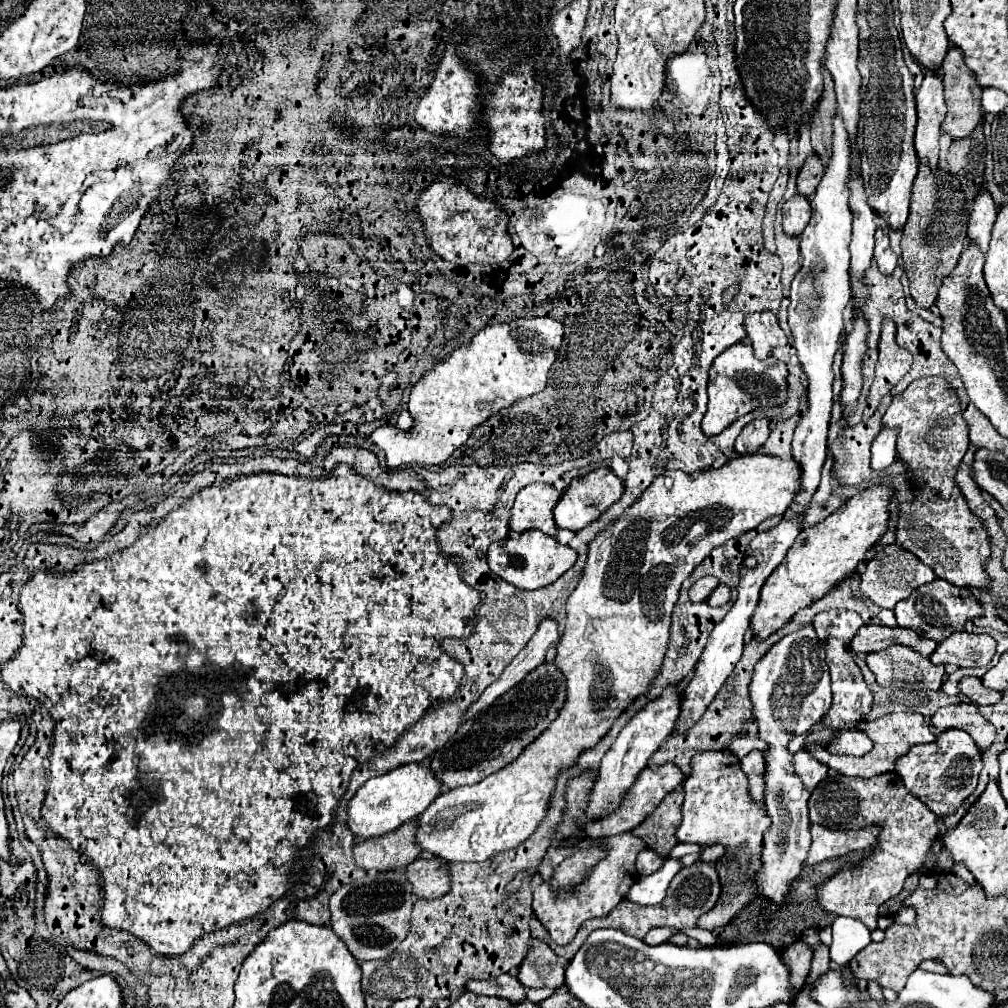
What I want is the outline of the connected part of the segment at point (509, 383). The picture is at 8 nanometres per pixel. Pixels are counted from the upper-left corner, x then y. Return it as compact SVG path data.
M513 318L509 322L497 322L479 330L469 344L459 346L443 360L437 360L433 368L425 370L419 382L411 388L407 410L413 418L413 428L403 432L397 426L377 428L369 440L375 442L383 452L389 468L399 468L405 464L437 466L443 464L455 448L459 448L471 434L471 430L483 424L489 416L511 406L515 400L541 392L547 384L547 370L555 362L559 344L563 338L563 324L553 318Z

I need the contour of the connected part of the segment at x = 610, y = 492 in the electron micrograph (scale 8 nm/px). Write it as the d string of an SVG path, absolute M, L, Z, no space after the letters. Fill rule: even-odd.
M597 468L587 472L583 478L571 480L571 484L563 490L559 502L553 508L553 520L559 528L577 532L585 528L589 522L593 522L595 518L599 518L599 514L619 498L621 498L621 478L617 478L609 468Z

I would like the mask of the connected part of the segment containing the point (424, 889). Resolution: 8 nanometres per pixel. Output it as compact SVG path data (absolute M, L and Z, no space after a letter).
M417 858L405 868L405 878L413 886L417 898L439 898L449 892L447 864L441 864L439 858Z

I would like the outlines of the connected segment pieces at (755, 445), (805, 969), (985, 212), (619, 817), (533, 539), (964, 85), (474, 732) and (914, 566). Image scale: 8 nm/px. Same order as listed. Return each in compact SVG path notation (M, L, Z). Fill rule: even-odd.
M761 416L761 418L755 418L753 422L749 422L739 438L735 440L735 452L739 456L745 456L745 454L753 454L761 448L761 444L765 444L765 440L769 438L771 434L771 420Z
M799 940L797 944L789 946L781 954L781 960L783 960L783 964L789 970L789 984L791 984L791 990L793 992L797 992L805 984L805 980L807 980L811 958L813 958L813 952L811 950L813 950L811 946L803 946L801 940Z
M981 190L977 194L977 198L973 200L973 206L971 206L967 234L969 234L971 242L981 246L983 252L987 250L995 216L997 216L997 208L995 208L995 202L993 202L991 194L987 190Z
M667 762L663 766L645 766L637 774L637 778L631 784L629 792L625 792L621 796L621 804L609 816L605 816L601 820L587 820L583 824L583 832L589 838L601 838L601 836L613 836L613 834L621 834L621 832L633 830L635 826L639 826L659 806L659 802L665 798L667 792L675 790L681 784L681 780L683 780L683 772L673 762Z
M525 530L517 538L505 538L501 542L493 542L487 550L487 562L491 572L523 590L535 590L555 582L565 570L573 566L575 560L577 552L573 548L559 544L553 536L547 536L541 530Z
M949 46L945 60L941 64L943 72L943 84L945 84L945 102L947 102L947 114L941 124L943 132L949 132L953 138L963 138L967 136L979 122L981 122L981 86L975 80L973 70L965 64L965 54L957 46Z
M553 662L541 664L507 694L497 698L489 708L463 724L443 748L435 750L429 766L431 772L447 790L465 784L477 784L485 776L513 762L513 758L517 758L517 754L549 726L563 702L565 680L561 678L561 672L553 666Z
M889 544L883 546L883 550L879 550L879 554L875 554L871 560L865 562L865 572L861 572L859 582L859 594L879 608L893 608L895 602L907 598L913 592L913 588L927 584L933 578L935 578L933 570L921 564L921 560L917 560L909 550L903 550L897 544Z

